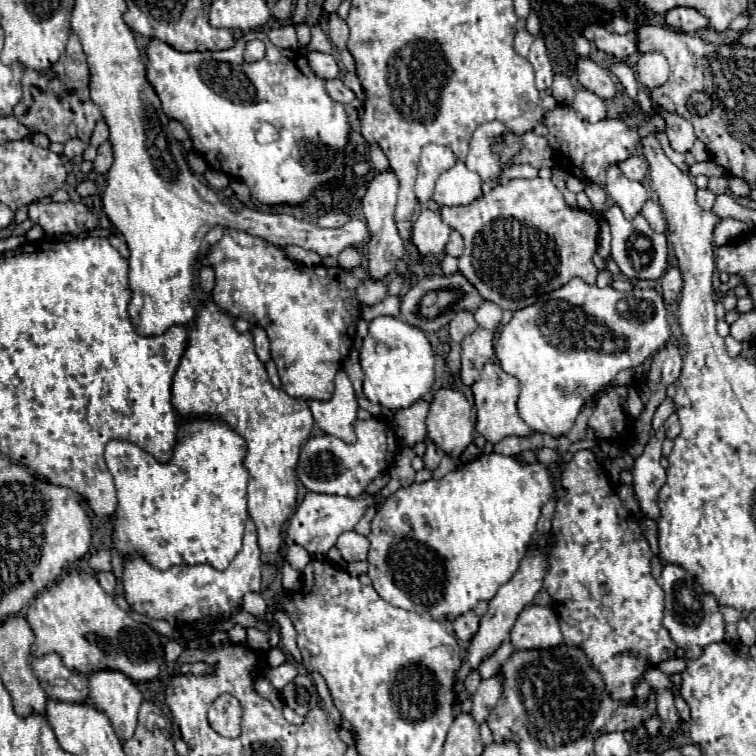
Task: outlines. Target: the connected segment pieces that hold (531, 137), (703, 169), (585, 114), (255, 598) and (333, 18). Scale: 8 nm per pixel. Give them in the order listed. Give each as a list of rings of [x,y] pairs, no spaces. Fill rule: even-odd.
[[[533,131],[521,135],[523,143],[525,143],[525,149],[513,157],[513,164],[529,164],[537,168],[550,167],[550,155],[551,155],[551,168],[554,165],[553,150],[550,149],[549,143],[545,141],[545,137],[539,137],[535,135]]]
[[[711,159],[709,161],[703,161],[703,163],[695,163],[695,165],[691,165],[691,177],[697,177],[697,175],[707,175],[707,177],[713,177],[713,175],[725,175],[725,171],[717,165],[717,163],[713,163]]]
[[[587,89],[579,91],[571,105],[577,111],[577,117],[581,117],[583,121],[589,121],[589,123],[597,123],[597,121],[605,119],[605,115],[607,115],[605,101],[601,101],[595,93],[591,93]]]
[[[247,593],[243,597],[243,609],[249,611],[249,613],[253,613],[253,615],[259,615],[259,617],[263,617],[265,611],[267,611],[265,601],[263,601],[263,597],[259,593]]]
[[[331,13],[331,15],[329,15],[329,39],[333,41],[333,45],[335,45],[339,51],[347,49],[349,27],[347,27],[347,23],[345,23],[337,13]]]

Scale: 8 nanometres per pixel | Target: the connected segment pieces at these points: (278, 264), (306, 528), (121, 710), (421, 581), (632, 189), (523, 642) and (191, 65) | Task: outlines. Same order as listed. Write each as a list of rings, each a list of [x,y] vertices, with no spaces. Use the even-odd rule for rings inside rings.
[[[225,229],[223,239],[213,247],[203,263],[215,269],[215,287],[211,291],[211,297],[223,311],[233,317],[241,317],[251,325],[265,323],[265,331],[271,341],[271,357],[281,377],[281,389],[287,387],[287,395],[305,401],[327,401],[329,397],[333,397],[333,379],[351,349],[355,323],[361,315],[361,303],[355,297],[355,287],[359,285],[361,277],[367,277],[367,273],[361,267],[353,271],[323,265],[305,267],[287,259],[283,249],[235,229]],[[339,275],[345,275],[345,289],[341,289]]]
[[[307,493],[303,503],[297,507],[293,513],[289,527],[287,527],[287,537],[301,545],[311,557],[323,559],[331,547],[335,547],[335,541],[341,533],[353,531],[357,521],[363,517],[365,509],[375,503],[375,497],[371,495],[361,495],[361,499],[351,499],[351,497],[339,497],[339,495],[321,495],[321,493]]]
[[[99,669],[89,673],[89,701],[109,715],[111,725],[121,741],[135,733],[143,693],[123,671]]]
[[[499,453],[481,455],[443,479],[401,487],[385,499],[371,521],[367,575],[387,603],[407,611],[429,613],[437,621],[453,621],[461,613],[475,609],[479,601],[491,601],[497,589],[515,575],[535,533],[541,507],[549,501],[551,493],[553,483],[543,463],[523,465]]]
[[[609,165],[605,189],[607,189],[609,197],[621,207],[621,211],[627,219],[633,219],[641,211],[643,203],[649,199],[647,189],[639,181],[627,179],[621,173],[619,165]]]
[[[527,605],[511,627],[515,649],[549,649],[563,643],[557,615],[549,607]]]
[[[249,31],[251,33],[251,39],[261,39],[267,47],[265,51],[265,57],[261,61],[255,61],[255,63],[245,63],[243,61],[243,49],[245,49],[245,37],[241,37],[231,49],[225,49],[225,51],[203,51],[203,53],[181,53],[177,49],[173,49],[171,45],[167,45],[165,41],[159,41],[159,39],[151,39],[149,45],[147,45],[147,81],[153,85],[157,97],[161,99],[161,109],[163,113],[169,117],[169,119],[175,119],[179,121],[191,135],[191,141],[193,141],[193,149],[195,153],[199,153],[207,165],[215,171],[223,171],[227,173],[229,177],[235,177],[235,179],[241,179],[251,195],[259,201],[259,203],[265,203],[265,205],[277,205],[277,203],[289,203],[289,205],[301,205],[303,201],[307,201],[307,195],[315,189],[315,187],[321,187],[321,185],[329,185],[333,179],[339,179],[343,175],[343,149],[345,149],[345,143],[347,143],[347,135],[349,135],[349,121],[347,121],[347,113],[345,113],[345,107],[343,103],[337,103],[333,101],[327,93],[325,93],[325,81],[319,79],[307,65],[307,59],[303,55],[299,55],[297,59],[297,53],[291,51],[291,49],[279,49],[275,47],[267,35],[263,31]]]

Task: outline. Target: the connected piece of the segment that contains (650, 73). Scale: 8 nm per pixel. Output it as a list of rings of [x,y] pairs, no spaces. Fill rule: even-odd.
[[[643,53],[637,61],[637,73],[647,89],[657,89],[669,79],[669,63],[661,53]]]

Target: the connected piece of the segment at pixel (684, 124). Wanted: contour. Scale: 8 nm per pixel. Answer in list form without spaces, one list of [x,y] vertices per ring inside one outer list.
[[[659,105],[655,107],[655,113],[665,121],[665,131],[669,135],[671,147],[675,151],[679,151],[679,153],[691,151],[691,147],[695,143],[695,133],[693,133],[691,121],[681,119],[677,113],[671,113],[667,109],[661,109]]]

